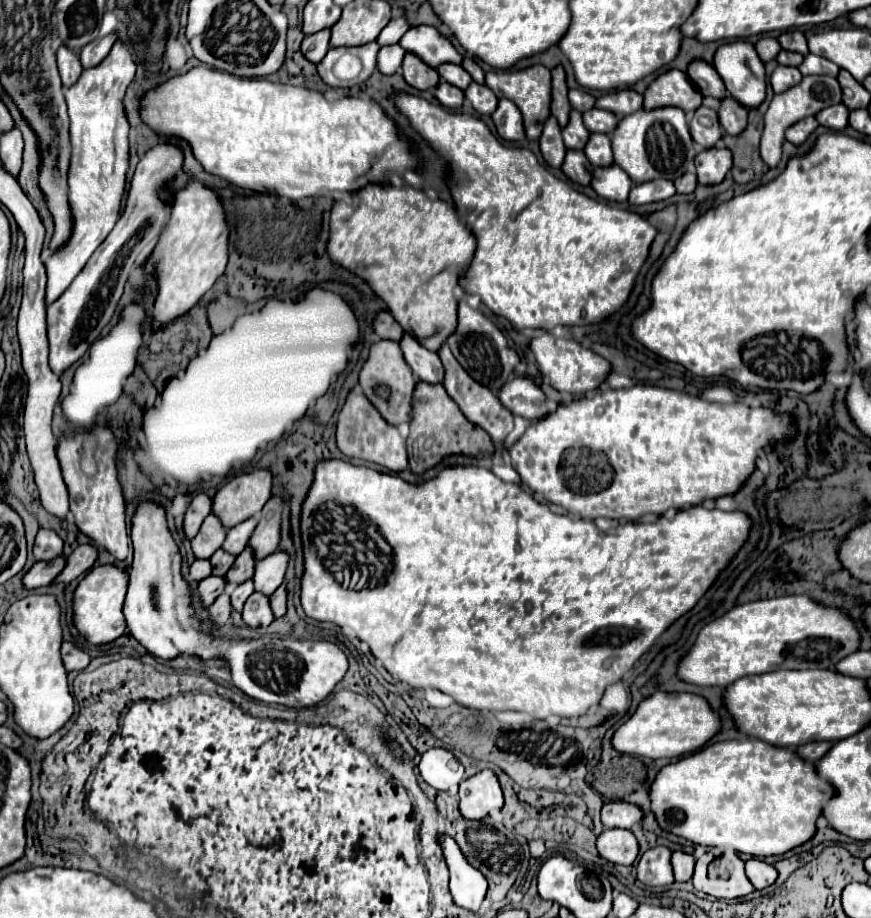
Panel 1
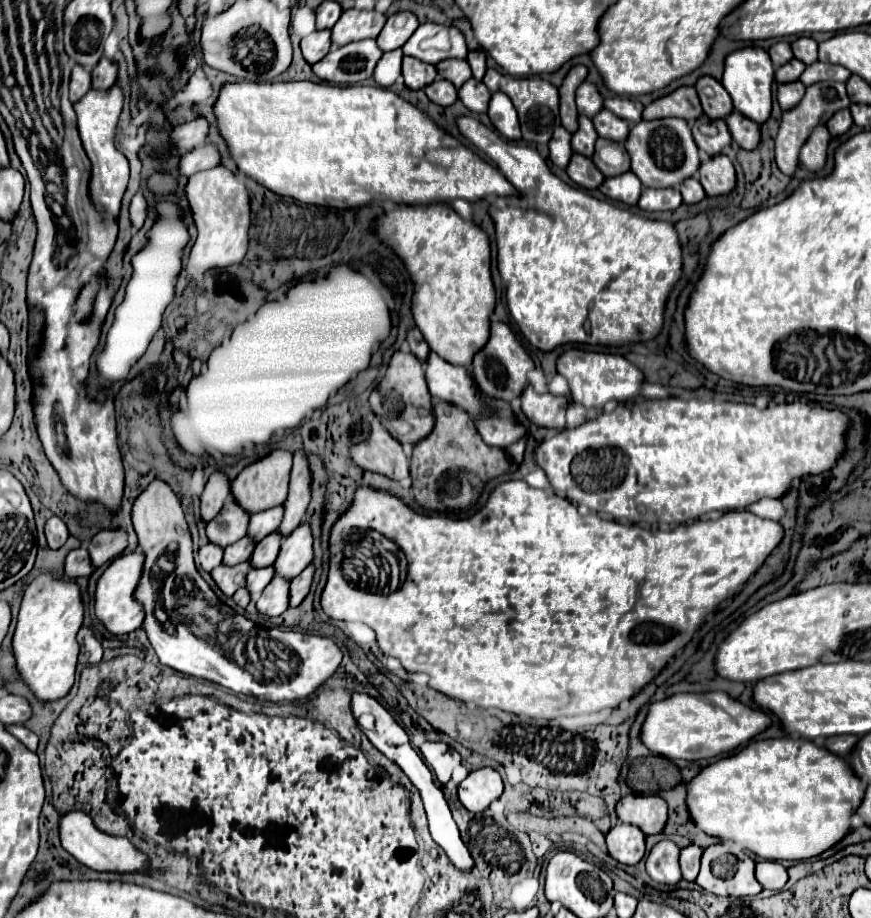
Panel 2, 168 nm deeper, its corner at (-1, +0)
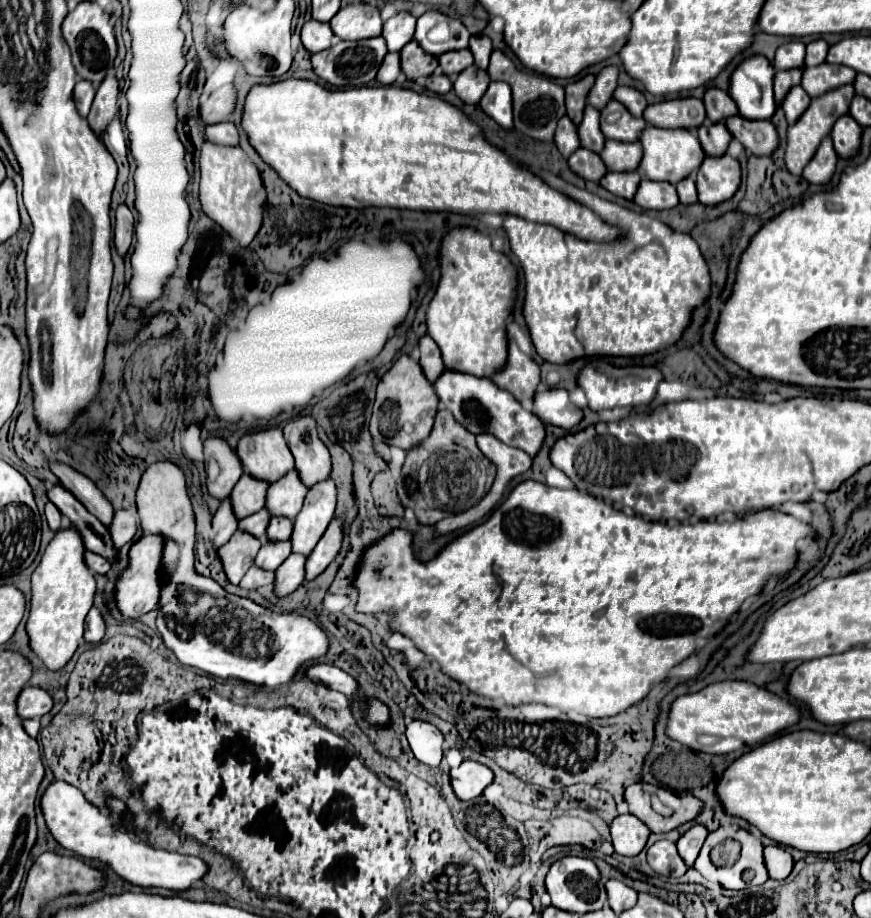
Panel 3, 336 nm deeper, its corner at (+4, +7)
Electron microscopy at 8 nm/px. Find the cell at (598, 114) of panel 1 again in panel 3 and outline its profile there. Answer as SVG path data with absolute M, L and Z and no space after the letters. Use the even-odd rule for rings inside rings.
M610 100L604 110L600 110L602 134L612 140L634 142L640 138L640 132L646 128L644 118L634 118L630 112L616 100Z

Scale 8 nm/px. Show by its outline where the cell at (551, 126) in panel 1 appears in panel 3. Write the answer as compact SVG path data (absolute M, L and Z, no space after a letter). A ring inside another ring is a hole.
M568 116L560 118L558 128L556 128L556 134L554 134L554 142L556 142L556 148L560 150L560 154L564 158L568 158L576 148L580 148L576 126L570 122Z

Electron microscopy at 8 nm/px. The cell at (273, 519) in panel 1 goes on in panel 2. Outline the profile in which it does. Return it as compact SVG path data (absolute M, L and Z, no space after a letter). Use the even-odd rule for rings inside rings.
M303 451L295 453L293 459L293 473L291 473L291 485L289 485L289 497L283 503L285 507L285 517L281 527L277 529L287 537L305 517L309 501L311 501L311 467L307 461L307 455Z

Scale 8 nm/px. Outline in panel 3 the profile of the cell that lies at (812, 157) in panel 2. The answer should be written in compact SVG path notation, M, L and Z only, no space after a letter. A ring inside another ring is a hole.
M824 138L824 142L820 142L816 154L808 162L808 166L804 168L802 176L812 184L826 184L830 180L830 176L834 174L836 160L838 160L838 156L834 152L832 140Z

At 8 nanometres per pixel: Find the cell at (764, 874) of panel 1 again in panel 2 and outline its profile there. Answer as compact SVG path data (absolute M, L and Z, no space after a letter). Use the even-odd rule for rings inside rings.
M759 861L755 873L757 873L757 881L763 885L763 889L773 889L773 891L783 889L789 879L787 869L779 861Z

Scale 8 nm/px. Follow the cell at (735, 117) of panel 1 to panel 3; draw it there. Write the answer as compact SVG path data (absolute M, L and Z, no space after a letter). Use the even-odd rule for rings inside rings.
M732 116L724 124L754 156L770 156L778 146L778 134L770 120L746 120L742 116Z

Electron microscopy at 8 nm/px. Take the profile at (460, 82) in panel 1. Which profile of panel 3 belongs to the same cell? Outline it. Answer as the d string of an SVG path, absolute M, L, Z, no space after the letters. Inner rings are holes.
M456 50L456 52L444 52L442 56L438 56L438 64L440 64L440 70L450 76L450 78L456 78L464 68L468 68L470 64L474 62L470 50Z

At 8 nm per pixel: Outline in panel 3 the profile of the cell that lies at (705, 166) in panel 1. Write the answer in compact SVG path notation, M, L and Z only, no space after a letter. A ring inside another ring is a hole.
M706 156L698 170L698 200L714 206L734 196L740 186L740 164L732 156Z

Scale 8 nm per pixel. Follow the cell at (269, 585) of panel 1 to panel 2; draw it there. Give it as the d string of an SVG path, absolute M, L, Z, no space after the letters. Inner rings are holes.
M303 521L289 537L283 539L281 553L275 561L277 575L297 577L313 561L313 533L311 525Z

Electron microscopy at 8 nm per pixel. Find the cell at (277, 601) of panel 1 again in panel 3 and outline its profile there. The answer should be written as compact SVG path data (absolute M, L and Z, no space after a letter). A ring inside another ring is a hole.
M332 520L330 526L326 528L324 536L316 544L316 548L312 550L312 554L308 554L308 558L306 558L306 566L304 566L306 578L304 580L314 580L320 572L324 572L324 568L338 554L340 540L342 540L342 520Z

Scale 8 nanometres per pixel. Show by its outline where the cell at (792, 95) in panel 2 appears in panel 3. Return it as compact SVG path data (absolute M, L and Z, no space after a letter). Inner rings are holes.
M792 86L792 90L788 90L788 94L784 96L784 102L782 102L782 110L786 114L788 124L794 124L798 120L798 116L806 110L808 104L810 104L810 96L804 92L804 88Z

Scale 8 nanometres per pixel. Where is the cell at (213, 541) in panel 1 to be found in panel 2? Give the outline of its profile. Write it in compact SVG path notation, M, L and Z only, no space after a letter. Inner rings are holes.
M229 497L221 513L213 521L207 523L209 541L217 541L221 547L227 547L239 541L247 533L249 517L251 515L233 497Z

